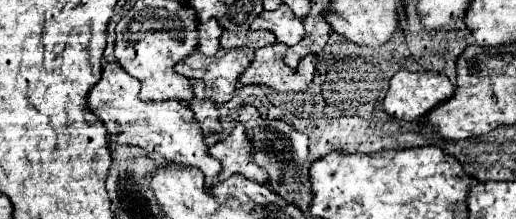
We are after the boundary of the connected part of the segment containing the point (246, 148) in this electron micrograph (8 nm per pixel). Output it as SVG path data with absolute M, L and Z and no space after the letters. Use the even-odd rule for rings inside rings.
M236 123L232 133L210 147L210 157L216 157L222 163L222 171L218 173L218 179L224 181L234 173L240 173L256 183L266 183L266 173L262 173L262 167L258 167L250 159L250 141L244 135L244 127Z

